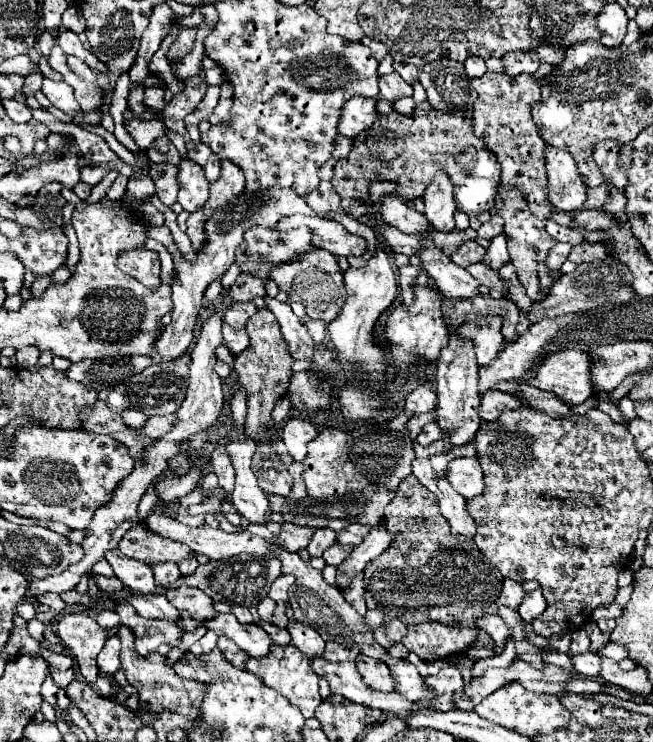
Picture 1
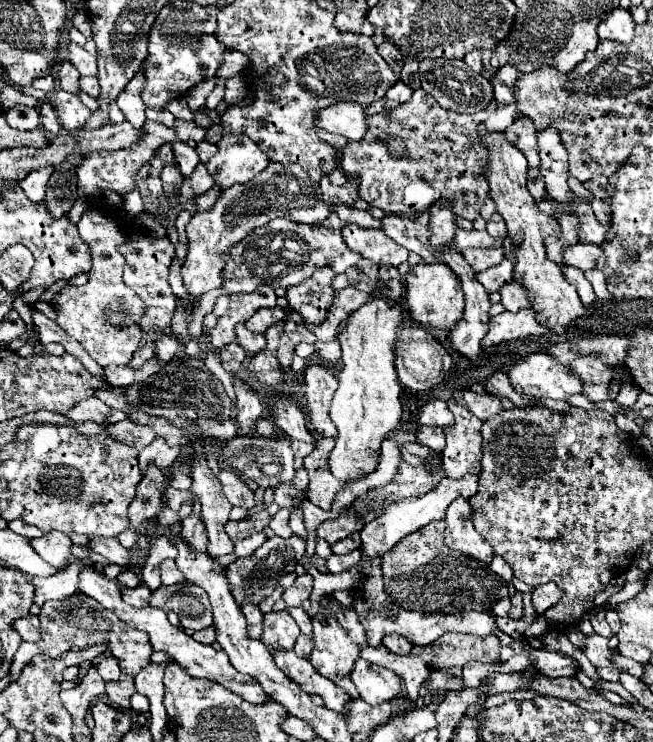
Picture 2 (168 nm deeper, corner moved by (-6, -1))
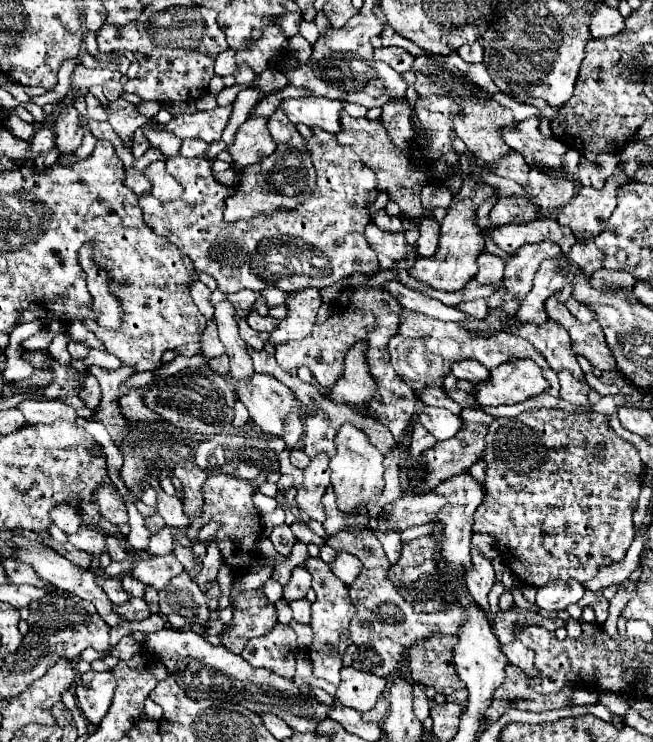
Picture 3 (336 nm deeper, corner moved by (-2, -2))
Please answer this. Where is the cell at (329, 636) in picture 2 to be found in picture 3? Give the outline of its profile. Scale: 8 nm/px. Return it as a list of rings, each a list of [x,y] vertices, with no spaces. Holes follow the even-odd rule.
[[[309,557],[305,561],[305,567],[313,575],[313,591],[317,593],[317,599],[313,603],[311,623],[309,623],[313,629],[313,641],[309,645],[309,657],[313,661],[313,675],[337,685],[339,683],[339,671],[343,667],[341,657],[345,655],[347,645],[351,645],[349,623],[355,617],[355,607],[349,599],[347,585],[331,573],[327,563],[323,563],[319,557]]]

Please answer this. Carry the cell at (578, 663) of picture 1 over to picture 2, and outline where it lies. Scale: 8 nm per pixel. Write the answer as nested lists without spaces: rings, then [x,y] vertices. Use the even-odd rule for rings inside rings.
[[[531,650],[531,662],[533,666],[545,674],[545,676],[577,676],[577,672],[581,672],[579,662],[573,660],[571,656],[563,656],[563,654],[553,654],[547,650]]]

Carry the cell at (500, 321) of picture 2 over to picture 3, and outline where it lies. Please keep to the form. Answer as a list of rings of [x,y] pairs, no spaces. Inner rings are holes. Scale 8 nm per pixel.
[[[547,321],[543,325],[525,323],[519,325],[519,337],[527,339],[549,363],[553,371],[571,371],[575,379],[585,381],[585,373],[575,359],[575,351],[571,349],[569,333],[555,321]]]

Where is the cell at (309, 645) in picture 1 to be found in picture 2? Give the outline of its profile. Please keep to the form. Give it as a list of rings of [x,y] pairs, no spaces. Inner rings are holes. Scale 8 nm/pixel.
[[[301,606],[299,608],[289,608],[289,614],[293,616],[293,620],[297,622],[297,626],[301,628],[301,632],[305,636],[313,636],[313,632],[311,632],[311,618],[309,618],[309,614]]]

